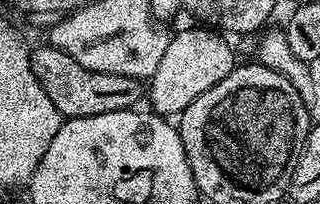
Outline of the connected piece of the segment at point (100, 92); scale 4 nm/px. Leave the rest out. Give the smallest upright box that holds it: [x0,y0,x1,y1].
[32,44,144,119]

